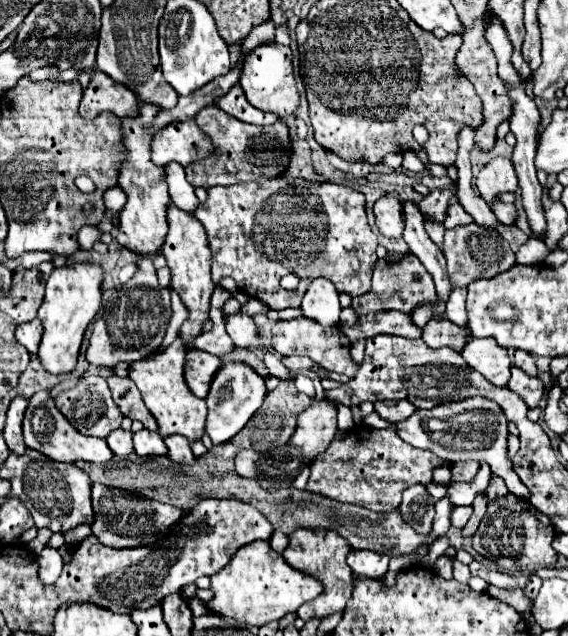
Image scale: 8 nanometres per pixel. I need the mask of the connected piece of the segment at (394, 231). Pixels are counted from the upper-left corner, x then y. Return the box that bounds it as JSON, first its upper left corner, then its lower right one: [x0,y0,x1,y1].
[374,196,402,238]

